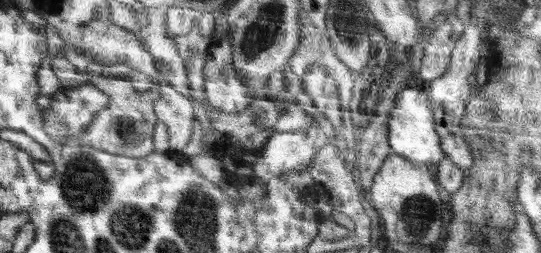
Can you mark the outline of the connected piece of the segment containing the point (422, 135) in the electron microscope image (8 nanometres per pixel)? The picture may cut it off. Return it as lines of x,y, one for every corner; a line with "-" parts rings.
410,84
398,93
394,108
390,111
390,119
388,119
388,144
395,156
428,165
440,163
444,159
442,148
440,148
440,138
436,136
436,130
434,130
432,114
429,96
424,85

